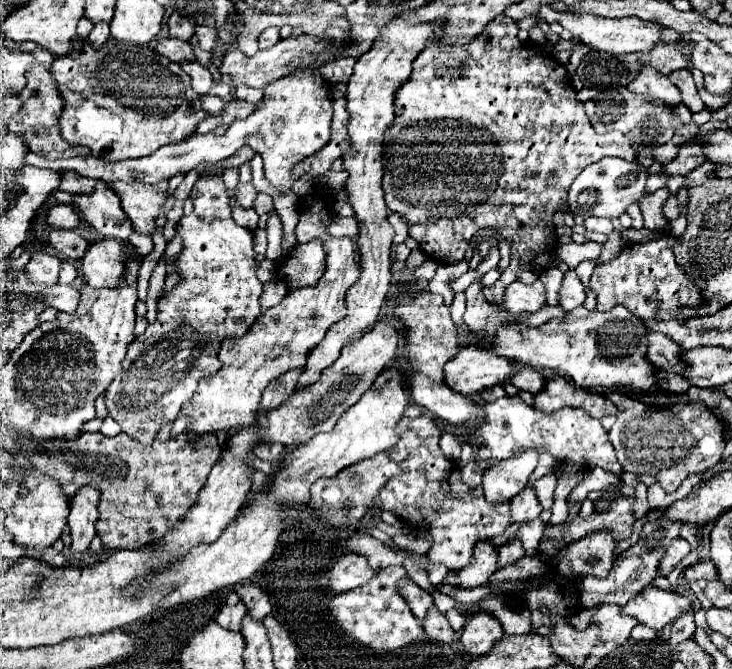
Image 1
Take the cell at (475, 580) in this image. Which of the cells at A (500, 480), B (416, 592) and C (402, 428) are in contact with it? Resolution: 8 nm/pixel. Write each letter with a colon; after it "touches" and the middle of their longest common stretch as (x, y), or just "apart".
A: apart
B: apart
C: touches (471, 554)

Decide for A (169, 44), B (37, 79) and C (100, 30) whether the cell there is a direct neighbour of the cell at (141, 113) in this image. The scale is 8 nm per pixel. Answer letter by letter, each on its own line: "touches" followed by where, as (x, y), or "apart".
A: touches (165, 57)
B: touches (62, 113)
C: touches (98, 47)

